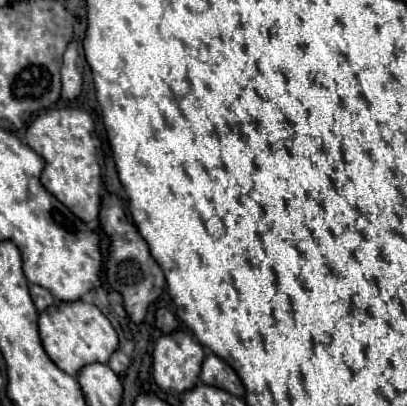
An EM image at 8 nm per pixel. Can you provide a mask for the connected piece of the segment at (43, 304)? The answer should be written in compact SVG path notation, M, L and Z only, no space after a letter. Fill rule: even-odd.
M30 286L30 296L32 296L32 300L34 300L34 304L36 304L36 308L40 310L40 312L44 312L46 308L50 308L50 306L54 306L56 304L56 300L54 300L54 296L46 290L46 288L42 288L42 286Z

